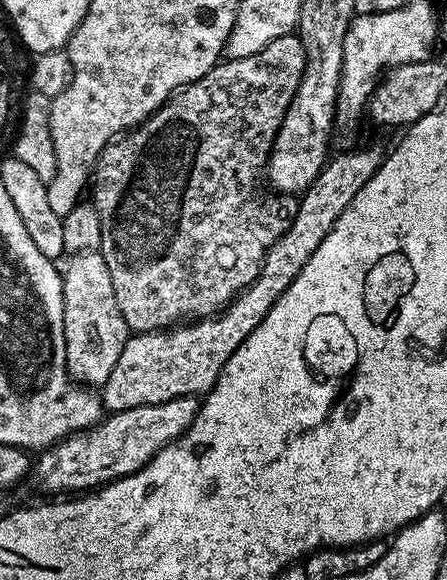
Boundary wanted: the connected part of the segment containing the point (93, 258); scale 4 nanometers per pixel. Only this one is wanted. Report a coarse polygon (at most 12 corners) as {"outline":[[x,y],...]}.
{"outline":[[100,251],[64,264],[65,368],[103,386],[131,333]]}

